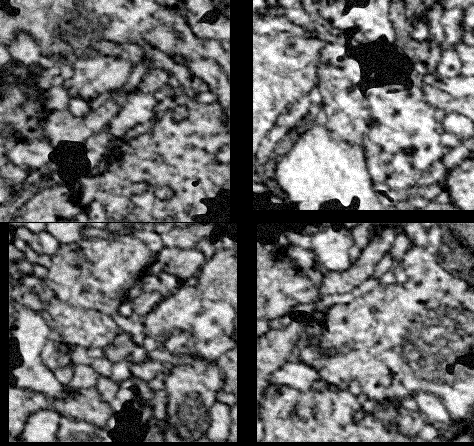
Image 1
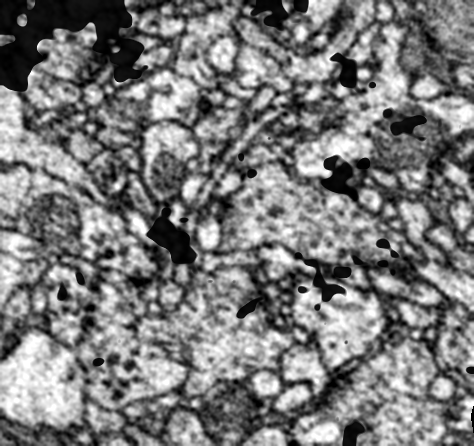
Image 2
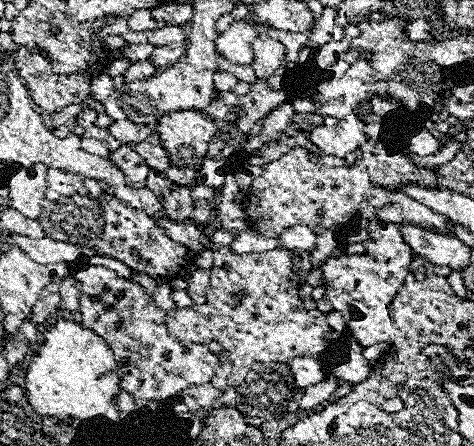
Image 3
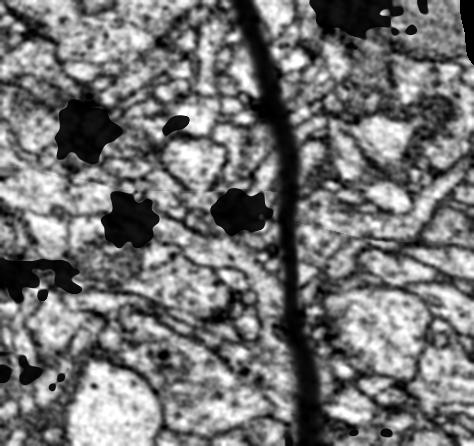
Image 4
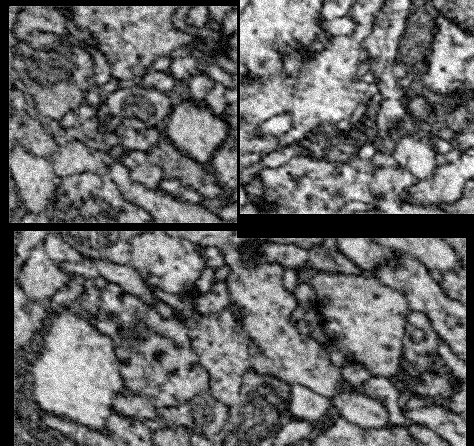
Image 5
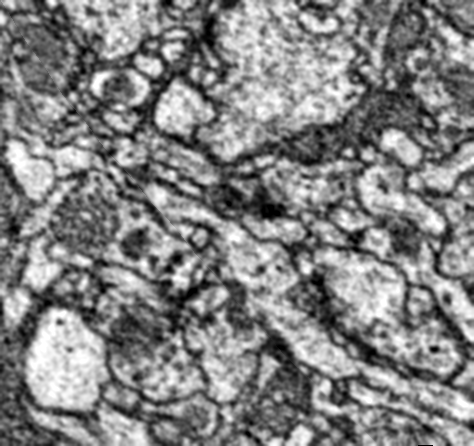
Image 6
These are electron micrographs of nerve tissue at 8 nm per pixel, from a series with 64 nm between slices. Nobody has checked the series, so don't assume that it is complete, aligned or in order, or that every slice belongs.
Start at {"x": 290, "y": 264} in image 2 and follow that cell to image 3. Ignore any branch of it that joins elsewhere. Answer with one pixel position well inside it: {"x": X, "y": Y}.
{"x": 298, "y": 239}

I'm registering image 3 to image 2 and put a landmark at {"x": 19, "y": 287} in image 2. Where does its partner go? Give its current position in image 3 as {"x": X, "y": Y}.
{"x": 47, "y": 291}

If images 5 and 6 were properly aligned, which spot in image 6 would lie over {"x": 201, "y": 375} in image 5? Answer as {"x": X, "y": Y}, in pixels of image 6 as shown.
{"x": 194, "y": 377}

